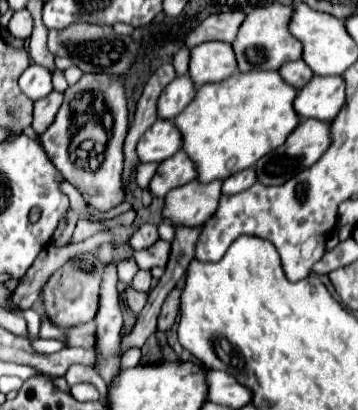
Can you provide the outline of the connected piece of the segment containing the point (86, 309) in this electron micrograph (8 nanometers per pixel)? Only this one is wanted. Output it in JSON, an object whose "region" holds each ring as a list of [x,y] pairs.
{"region":[[[74,263],[62,265],[42,287],[40,297],[44,303],[44,313],[46,317],[56,323],[62,329],[70,329],[70,325],[82,325],[88,323],[96,317],[98,309],[98,299],[100,299],[100,273],[86,273],[78,269]]]}

